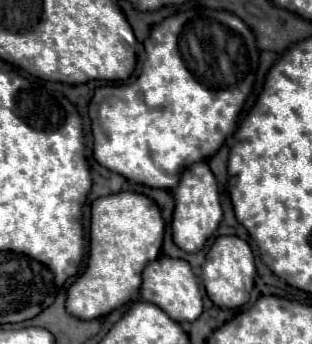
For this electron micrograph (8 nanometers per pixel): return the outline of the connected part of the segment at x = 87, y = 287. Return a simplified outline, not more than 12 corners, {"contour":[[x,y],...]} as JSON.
{"contour":[[143,194],[93,200],[89,262],[67,312],[127,304],[165,222]]}

